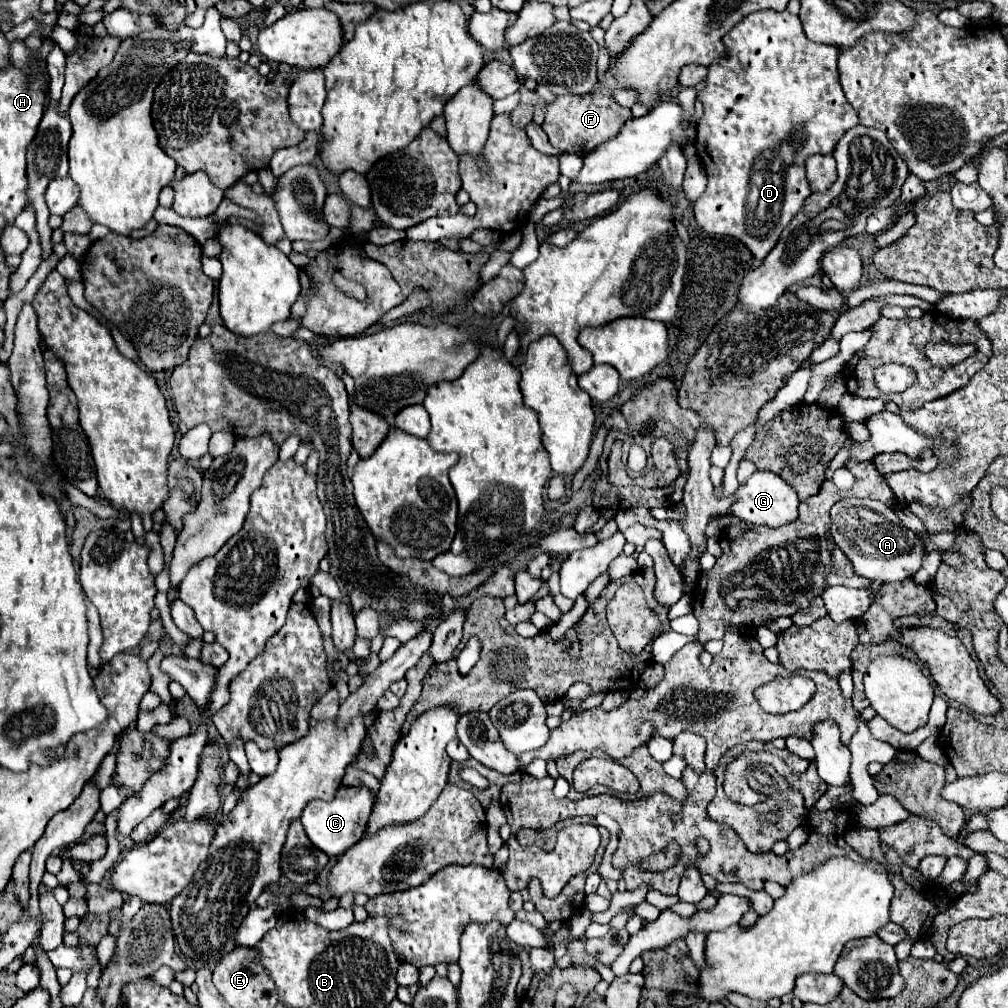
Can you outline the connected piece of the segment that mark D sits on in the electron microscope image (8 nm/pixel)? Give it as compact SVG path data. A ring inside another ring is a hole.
M771 10L753 12L747 18L743 18L723 38L723 44L725 44L725 56L713 60L713 64L709 66L709 76L705 80L705 86L699 92L699 100L705 108L705 112L703 112L703 118L697 124L697 156L699 156L699 160L705 168L705 174L707 174L709 182L707 182L705 192L695 202L695 220L709 234L721 234L721 236L727 234L727 236L733 236L733 238L741 240L753 252L753 256L757 260L763 260L773 250L773 246L777 244L783 228L799 212L805 198L811 194L805 173L807 156L811 156L811 154L831 154L835 150L837 142L843 138L843 134L859 124L859 118L857 118L857 112L853 110L853 106L845 100L841 84L839 84L839 74L837 74L839 50L835 46L825 46L825 44L811 42L803 32L803 24L801 24L799 16L793 16L787 10L783 10L783 12L771 12Z

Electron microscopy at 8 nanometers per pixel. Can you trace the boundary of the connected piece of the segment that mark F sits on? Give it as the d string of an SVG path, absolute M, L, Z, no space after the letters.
M561 96L555 100L555 104L551 104L551 108L547 108L545 122L541 128L547 132L553 148L557 148L563 154L583 156L593 152L605 140L615 138L627 120L631 120L631 110L619 106L609 96Z

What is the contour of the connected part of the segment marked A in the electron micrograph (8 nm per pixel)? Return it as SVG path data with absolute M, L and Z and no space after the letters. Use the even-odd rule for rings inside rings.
M843 498L831 510L831 536L847 554L859 576L875 582L895 582L913 578L925 558L923 542L917 534L901 524L897 514L879 500Z

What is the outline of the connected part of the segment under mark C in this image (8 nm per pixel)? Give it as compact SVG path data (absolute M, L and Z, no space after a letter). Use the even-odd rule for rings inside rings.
M341 786L339 792L335 794L333 800L325 802L325 800L311 800L303 814L301 814L301 824L309 836L309 840L323 850L327 856L343 856L343 852L347 848L351 848L353 844L357 844L365 830L367 830L367 822L369 822L369 814L373 808L373 796L371 792L367 792L367 788L359 788L359 786Z

